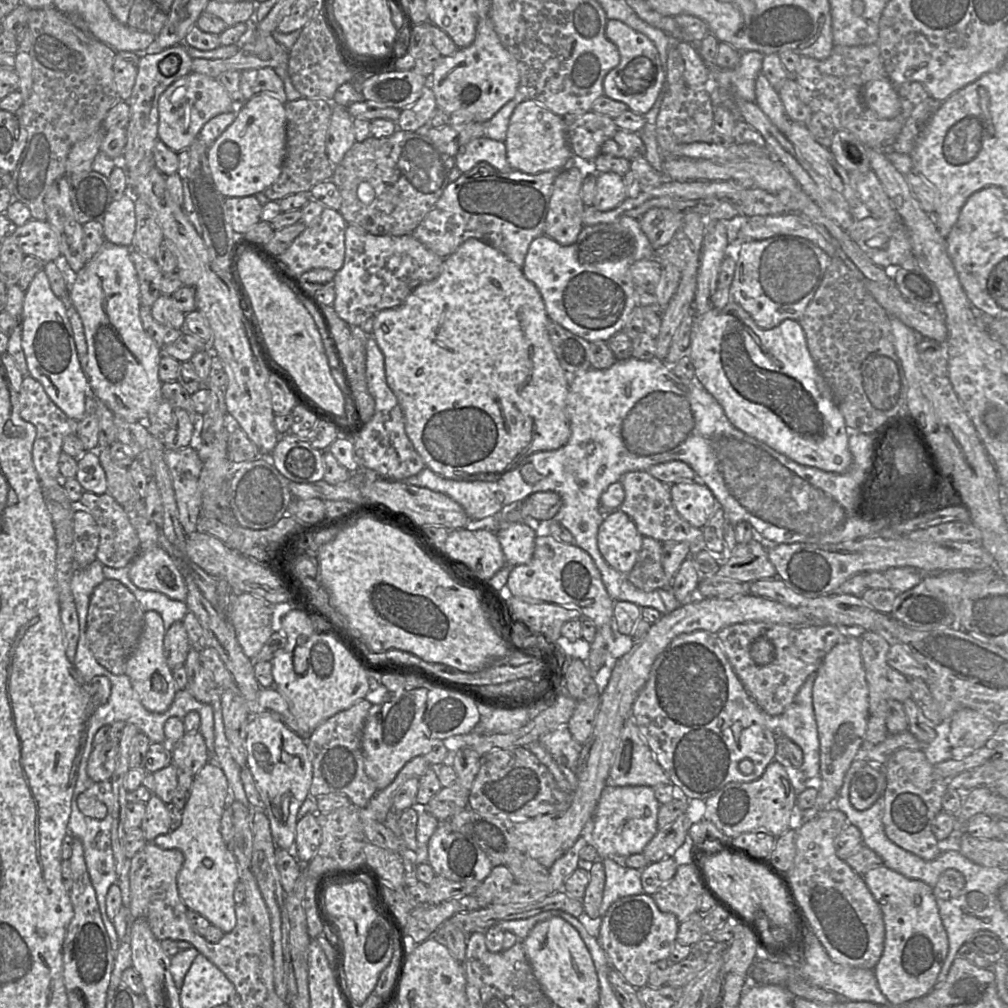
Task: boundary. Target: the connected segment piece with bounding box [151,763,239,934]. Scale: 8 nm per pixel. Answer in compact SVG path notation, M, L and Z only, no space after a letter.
M207 763L193 776L180 826L151 841L163 849L182 852L183 865L177 875L181 900L188 910L201 914L225 934L237 924L233 893L239 883L235 857L228 850L220 831L221 818L229 803L230 788L223 770L216 763Z

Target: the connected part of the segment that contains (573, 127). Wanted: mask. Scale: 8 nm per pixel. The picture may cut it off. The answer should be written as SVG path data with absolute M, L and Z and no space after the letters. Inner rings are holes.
M594 112L566 114L563 120L565 135L573 158L590 162L601 154L602 144L619 131L613 118Z

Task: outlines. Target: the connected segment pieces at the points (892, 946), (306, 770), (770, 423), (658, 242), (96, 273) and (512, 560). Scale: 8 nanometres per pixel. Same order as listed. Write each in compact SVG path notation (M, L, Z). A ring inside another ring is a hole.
M884 864L863 875L864 882L882 912L885 939L881 958L873 968L879 989L887 1002L899 1005L922 997L938 985L938 975L948 953L948 937L942 924L933 889L920 880L909 879Z
M252 716L245 727L247 767L263 804L263 813L270 822L277 849L293 850L298 811L309 797L313 766L304 737L271 716Z
M729 300L723 309L710 307L705 313L695 318L688 356L693 362L696 378L718 401L725 415L736 428L801 465L833 473L844 473L850 468L852 454L849 449L848 439L851 431L848 429L845 419L833 399L829 385L816 368L807 348L805 333L798 320L785 320L774 328L763 329L755 323L753 318L740 305Z
M653 208L638 220L653 249L667 245L683 223L684 212Z
M105 241L100 250L95 256L86 263L86 265L76 274L76 279L72 286L68 289L68 296L71 302L71 306L75 308L83 325L83 337L78 341L77 356L81 367L87 377L89 389L91 394L99 402L105 404L115 415L115 417L123 418L127 422L139 422L145 421L150 412L161 399L161 386L162 381L158 376L159 361L163 356L162 347L160 347L144 330L141 318L140 318L140 287L137 277L135 266L131 260L131 252L133 248L131 246L116 245Z
M516 522L503 526L496 534L507 565L522 565L531 560L537 536L530 526Z

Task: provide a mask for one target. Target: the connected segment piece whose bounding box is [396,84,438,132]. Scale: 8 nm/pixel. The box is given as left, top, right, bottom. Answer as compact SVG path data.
M426 84L421 97L413 105L401 110L396 121L398 130L415 132L418 128L430 122L437 109L435 95L430 86Z

